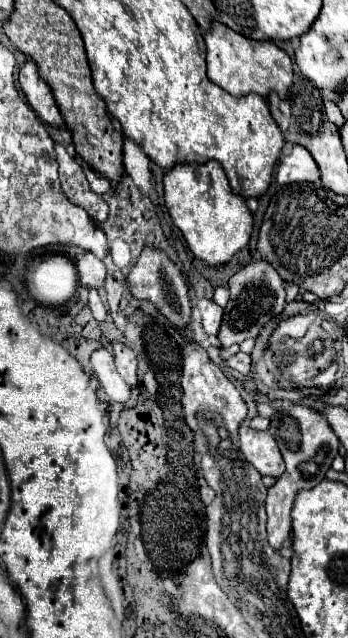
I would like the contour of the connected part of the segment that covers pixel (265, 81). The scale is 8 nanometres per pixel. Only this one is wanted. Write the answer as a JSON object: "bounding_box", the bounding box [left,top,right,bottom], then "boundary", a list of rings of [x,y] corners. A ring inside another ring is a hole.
{"bounding_box":[205,20,293,98],"boundary":[[[213,20],[211,28],[205,32],[205,46],[207,46],[207,76],[211,82],[227,90],[231,96],[245,96],[255,92],[267,98],[269,92],[277,92],[285,98],[291,82],[293,82],[293,64],[285,50],[277,48],[273,42],[257,42],[249,40],[233,30],[229,30],[223,22]]]}

